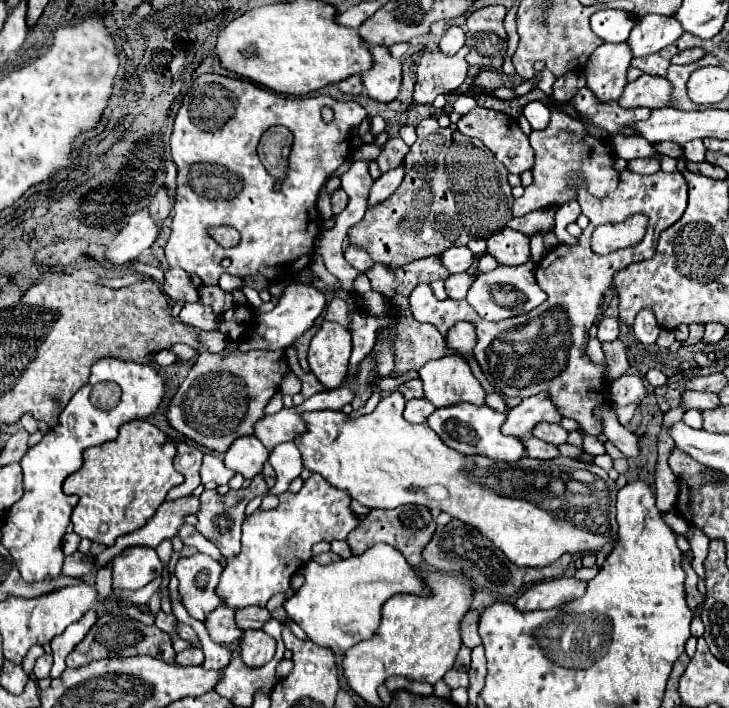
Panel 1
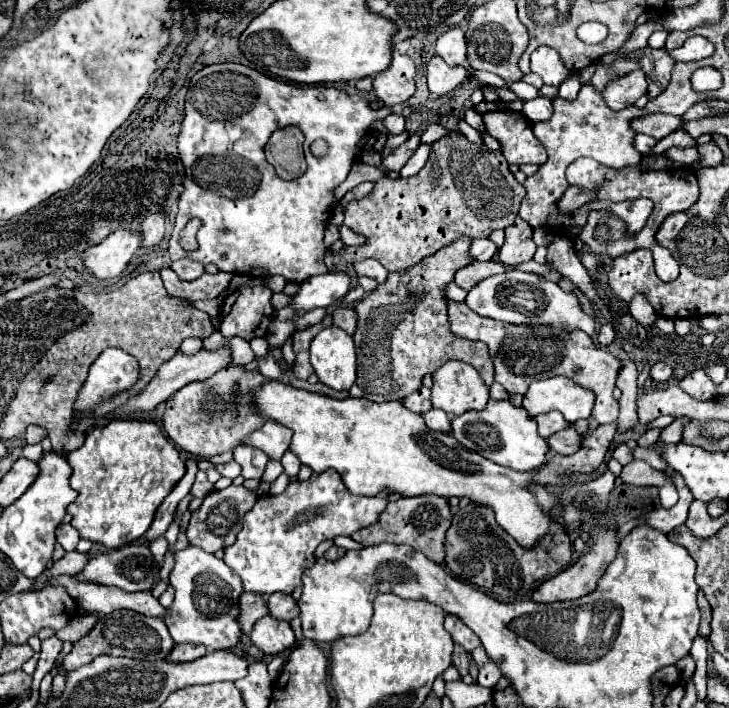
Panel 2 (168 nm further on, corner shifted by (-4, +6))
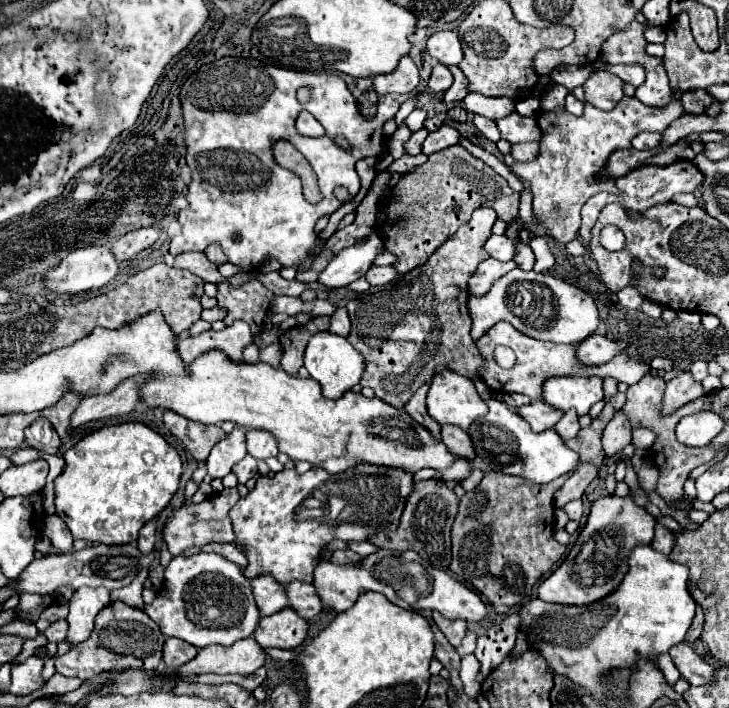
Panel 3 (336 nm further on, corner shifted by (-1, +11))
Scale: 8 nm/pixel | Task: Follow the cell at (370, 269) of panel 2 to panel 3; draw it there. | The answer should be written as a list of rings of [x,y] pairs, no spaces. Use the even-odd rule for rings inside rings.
[[[372,266],[372,268],[366,272],[366,280],[368,280],[372,286],[386,286],[386,284],[390,284],[396,276],[398,276],[398,272],[396,272],[394,266]]]

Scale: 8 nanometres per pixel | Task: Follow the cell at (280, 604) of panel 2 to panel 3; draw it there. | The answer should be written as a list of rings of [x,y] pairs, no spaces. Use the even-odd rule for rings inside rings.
[[[294,580],[292,584],[286,586],[286,594],[288,594],[288,600],[290,600],[290,606],[306,620],[314,618],[316,614],[320,614],[324,608],[322,608],[322,602],[320,602],[320,596],[316,594],[316,588],[312,584],[306,584],[306,582],[300,582],[300,580]]]

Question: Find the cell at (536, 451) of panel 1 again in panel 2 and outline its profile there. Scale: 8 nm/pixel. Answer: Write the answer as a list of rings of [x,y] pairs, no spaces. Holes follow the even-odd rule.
[[[569,427],[569,429],[563,429],[563,431],[547,437],[547,445],[549,445],[549,451],[553,451],[553,453],[571,455],[579,449],[581,435],[577,435],[577,431],[573,427]]]

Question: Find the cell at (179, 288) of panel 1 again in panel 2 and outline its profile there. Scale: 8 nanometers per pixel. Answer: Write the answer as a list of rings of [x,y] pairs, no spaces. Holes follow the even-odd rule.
[[[179,259],[179,261],[171,263],[171,269],[177,273],[177,277],[181,281],[195,281],[205,273],[203,265],[197,261],[191,261],[191,259]]]

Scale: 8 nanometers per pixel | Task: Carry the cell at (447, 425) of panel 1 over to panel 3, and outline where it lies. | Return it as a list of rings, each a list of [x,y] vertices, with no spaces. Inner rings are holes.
[[[472,378],[472,382],[476,384],[478,394],[486,400],[490,412],[484,418],[476,420],[476,424],[472,424],[472,430],[468,430],[468,434],[474,442],[476,454],[480,456],[480,460],[484,464],[490,466],[490,470],[504,472],[510,476],[520,476],[534,484],[548,484],[548,482],[556,480],[558,476],[570,474],[578,468],[580,456],[574,450],[570,450],[554,430],[534,434],[528,428],[528,422],[522,420],[520,416],[516,416],[514,408],[506,406],[500,400],[490,398],[490,388],[484,384],[484,380]]]

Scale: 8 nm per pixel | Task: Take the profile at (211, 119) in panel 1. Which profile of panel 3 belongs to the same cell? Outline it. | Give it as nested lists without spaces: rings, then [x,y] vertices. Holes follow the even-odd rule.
[[[220,58],[212,64],[202,66],[196,74],[192,74],[182,90],[180,90],[180,102],[184,110],[184,122],[186,122],[186,144],[188,154],[186,162],[192,170],[192,184],[188,186],[188,208],[180,210],[178,222],[182,224],[182,234],[174,236],[170,242],[170,254],[178,256],[182,252],[190,250],[206,250],[210,244],[220,244],[222,252],[228,256],[228,260],[236,266],[242,266],[244,270],[258,270],[262,262],[268,258],[280,260],[282,266],[306,266],[306,258],[310,258],[312,248],[316,246],[314,236],[314,224],[318,218],[336,212],[342,202],[334,196],[336,186],[346,186],[350,196],[356,196],[360,190],[360,176],[356,174],[354,164],[360,158],[380,158],[384,154],[384,136],[380,136],[380,128],[388,118],[394,118],[400,104],[392,96],[380,96],[376,104],[374,118],[366,118],[360,114],[358,100],[352,96],[352,92],[346,88],[346,82],[336,74],[314,74],[314,72],[300,72],[292,68],[272,66],[272,64],[252,64],[246,58]],[[298,88],[310,88],[310,100],[306,104],[300,104],[296,98]],[[306,110],[310,112],[326,130],[324,136],[312,138],[302,136],[296,130],[296,118],[298,114]],[[330,134],[342,134],[348,138],[354,146],[354,154],[348,154],[340,150]],[[278,140],[292,142],[294,148],[304,154],[304,158],[310,162],[318,176],[318,188],[322,192],[322,200],[318,204],[310,204],[302,196],[302,184],[296,174],[290,170],[278,166],[274,162],[272,144]]]

